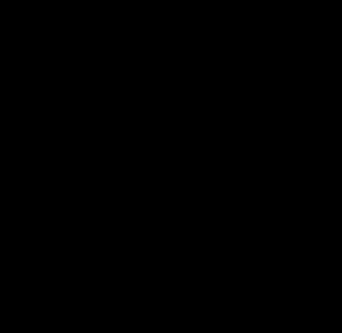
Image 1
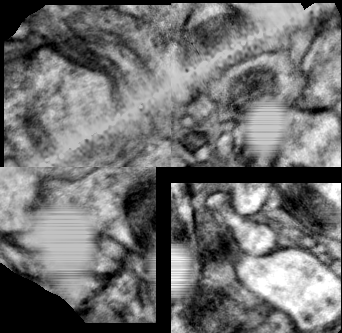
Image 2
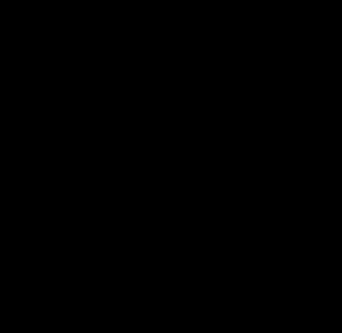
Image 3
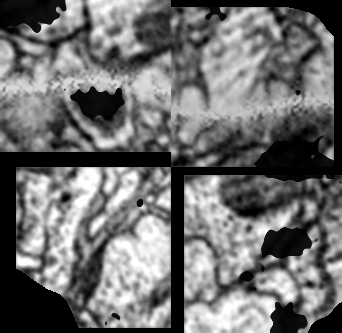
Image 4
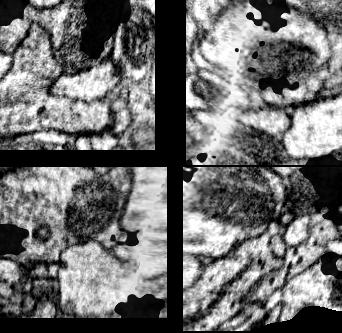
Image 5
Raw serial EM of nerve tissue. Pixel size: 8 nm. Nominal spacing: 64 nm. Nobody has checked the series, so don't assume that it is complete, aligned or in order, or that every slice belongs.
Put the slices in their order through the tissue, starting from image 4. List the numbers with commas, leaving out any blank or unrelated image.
4, 2, 5

